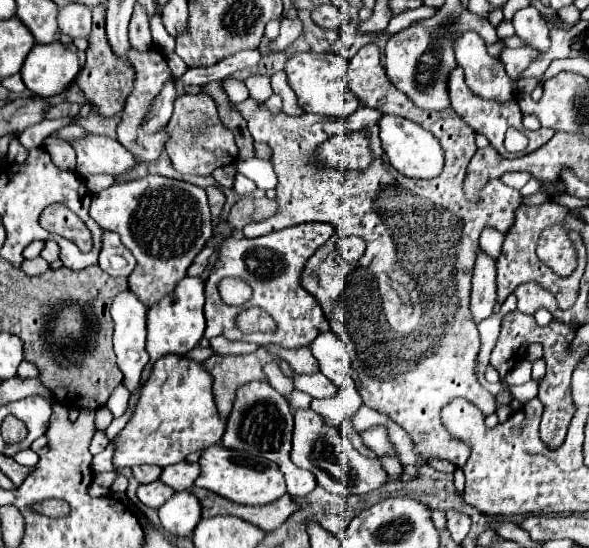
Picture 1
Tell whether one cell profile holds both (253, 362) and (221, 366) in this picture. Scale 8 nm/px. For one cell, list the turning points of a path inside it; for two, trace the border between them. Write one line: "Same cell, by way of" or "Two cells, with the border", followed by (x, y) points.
Same cell, by way of (237, 366)

